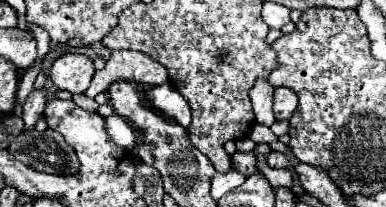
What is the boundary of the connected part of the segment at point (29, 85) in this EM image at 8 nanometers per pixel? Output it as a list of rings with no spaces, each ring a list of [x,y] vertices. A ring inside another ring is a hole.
[[[40,58],[36,61],[35,65],[31,67],[29,70],[26,70],[24,75],[21,77],[18,90],[17,90],[17,102],[20,105],[23,105],[33,88],[33,84],[38,76],[39,72],[42,69],[44,58]]]

